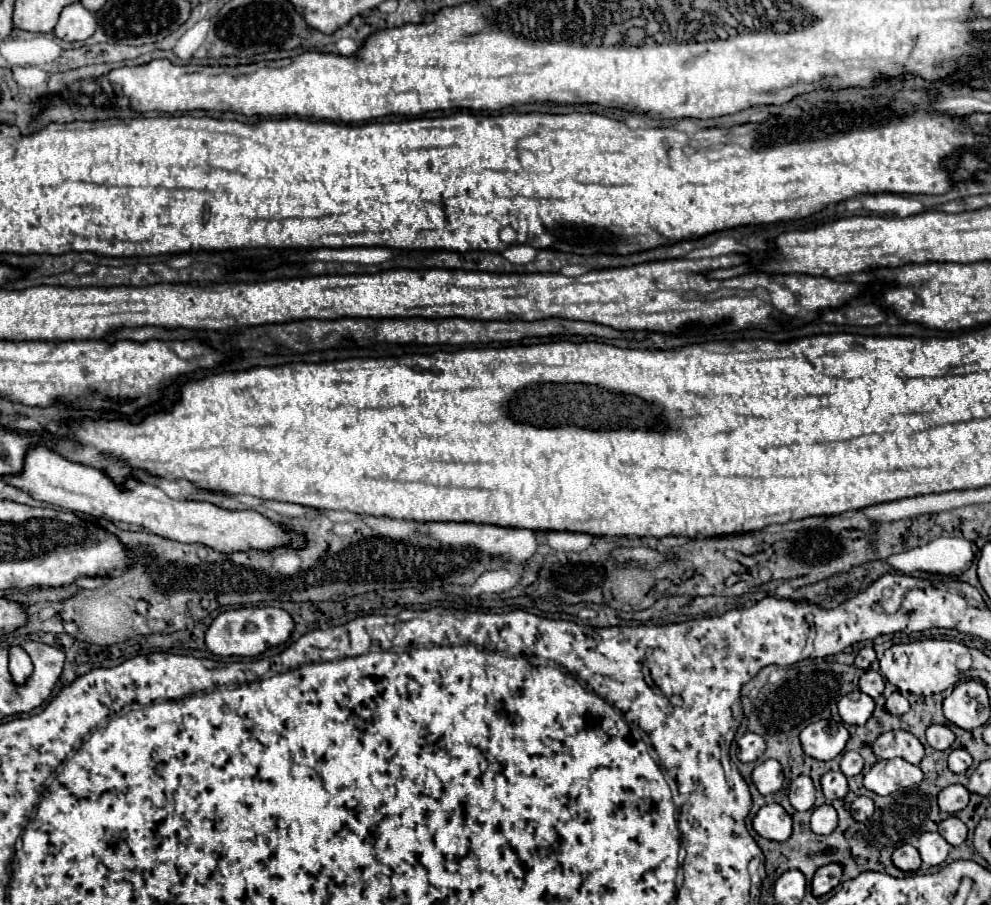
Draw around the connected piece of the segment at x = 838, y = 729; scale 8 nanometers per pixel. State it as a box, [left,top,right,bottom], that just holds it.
[799,721,849,761]

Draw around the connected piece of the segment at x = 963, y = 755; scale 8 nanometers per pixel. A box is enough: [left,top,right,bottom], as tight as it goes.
[949,749,973,773]

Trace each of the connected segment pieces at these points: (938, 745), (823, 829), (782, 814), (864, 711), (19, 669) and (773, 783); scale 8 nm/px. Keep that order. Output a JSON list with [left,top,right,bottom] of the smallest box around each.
[[927,725,955,751],[811,805,837,835],[753,805,791,841],[839,691,873,725],[9,645,33,683],[753,759,783,795]]

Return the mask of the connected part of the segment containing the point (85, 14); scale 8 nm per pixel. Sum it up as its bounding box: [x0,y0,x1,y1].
[55,3,97,41]

